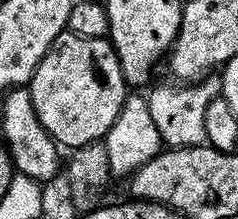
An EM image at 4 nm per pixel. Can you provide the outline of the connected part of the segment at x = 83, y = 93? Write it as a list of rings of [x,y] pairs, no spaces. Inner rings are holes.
[[[66,30],[51,43],[35,67],[29,87],[41,126],[67,150],[102,141],[129,93],[110,39],[85,38]]]

